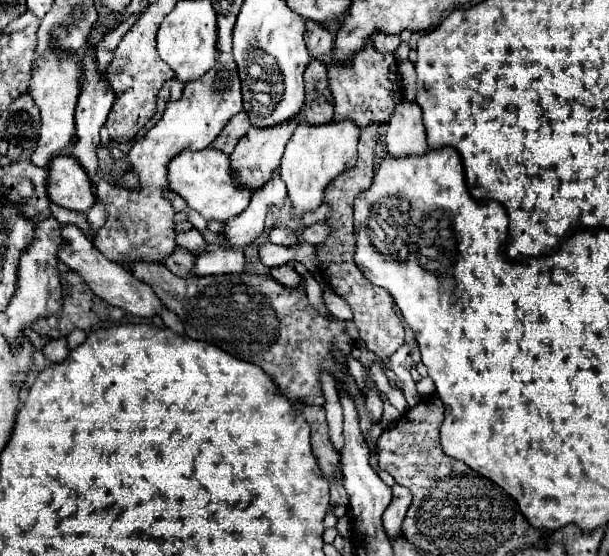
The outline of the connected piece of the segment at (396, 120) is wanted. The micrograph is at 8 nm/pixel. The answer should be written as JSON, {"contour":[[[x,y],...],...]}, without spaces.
{"contour":[[[400,101],[386,127],[386,147],[392,157],[422,155],[428,151],[422,109],[416,101]]]}

